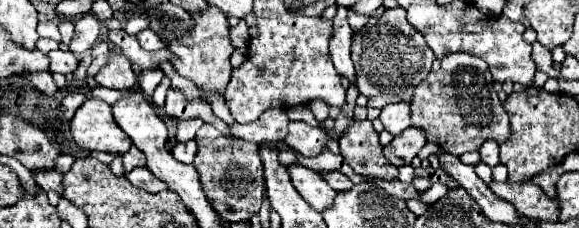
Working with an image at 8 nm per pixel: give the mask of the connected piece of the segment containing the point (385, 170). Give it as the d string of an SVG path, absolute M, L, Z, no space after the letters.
M351 121L347 135L339 139L339 145L341 155L355 173L379 179L397 179L397 167L385 159L379 133L373 129L371 121Z

